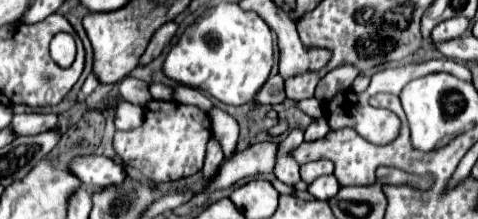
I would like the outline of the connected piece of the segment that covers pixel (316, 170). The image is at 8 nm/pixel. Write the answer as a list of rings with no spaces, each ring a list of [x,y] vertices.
[[[316,160],[316,162],[306,162],[300,166],[300,176],[304,182],[312,184],[316,178],[324,176],[324,174],[332,174],[334,172],[334,164],[330,160]]]

